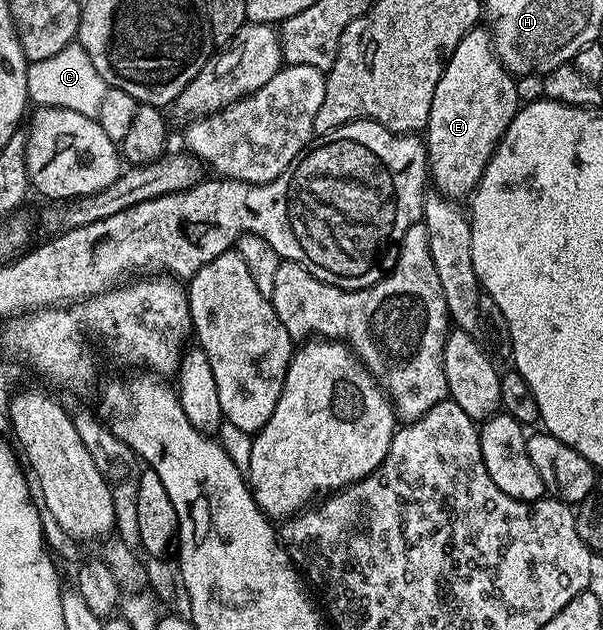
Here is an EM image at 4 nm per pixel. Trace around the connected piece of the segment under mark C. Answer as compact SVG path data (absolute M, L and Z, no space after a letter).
M80 44L63 48L61 52L55 52L55 56L47 56L47 60L31 62L27 68L25 92L28 101L37 108L43 106L65 108L91 118L99 112L99 104L103 104L106 89L103 76L95 72L91 56L87 56L87 52Z

